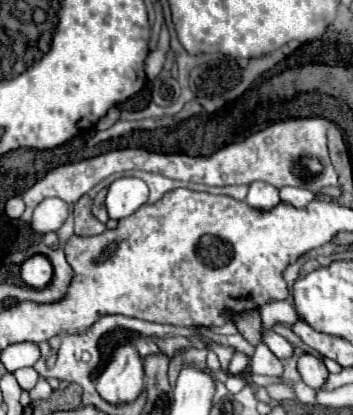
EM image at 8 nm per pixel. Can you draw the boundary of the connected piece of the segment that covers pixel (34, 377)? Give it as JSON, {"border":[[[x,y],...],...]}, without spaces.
{"border":[[[24,367],[24,369],[18,369],[16,373],[16,381],[20,387],[34,387],[36,381],[38,381],[38,373],[34,367]]]}

